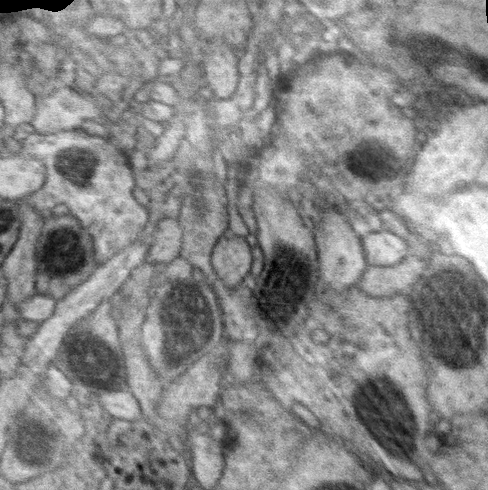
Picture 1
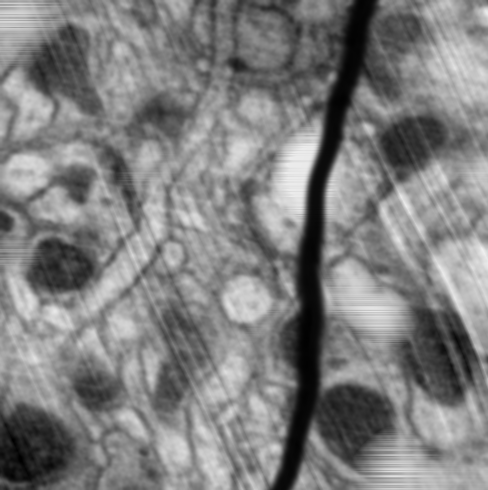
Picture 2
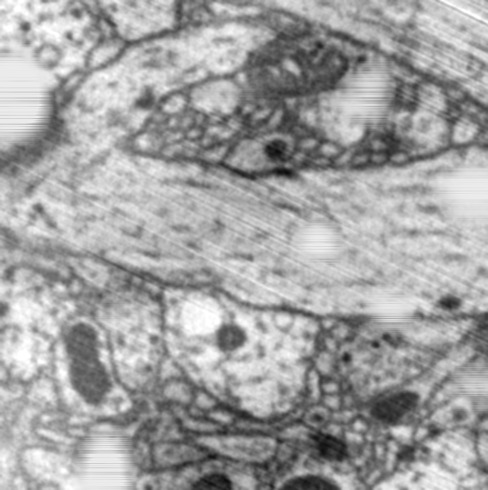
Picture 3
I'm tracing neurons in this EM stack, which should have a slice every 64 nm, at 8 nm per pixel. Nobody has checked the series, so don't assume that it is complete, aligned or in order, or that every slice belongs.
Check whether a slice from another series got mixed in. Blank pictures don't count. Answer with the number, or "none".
3

